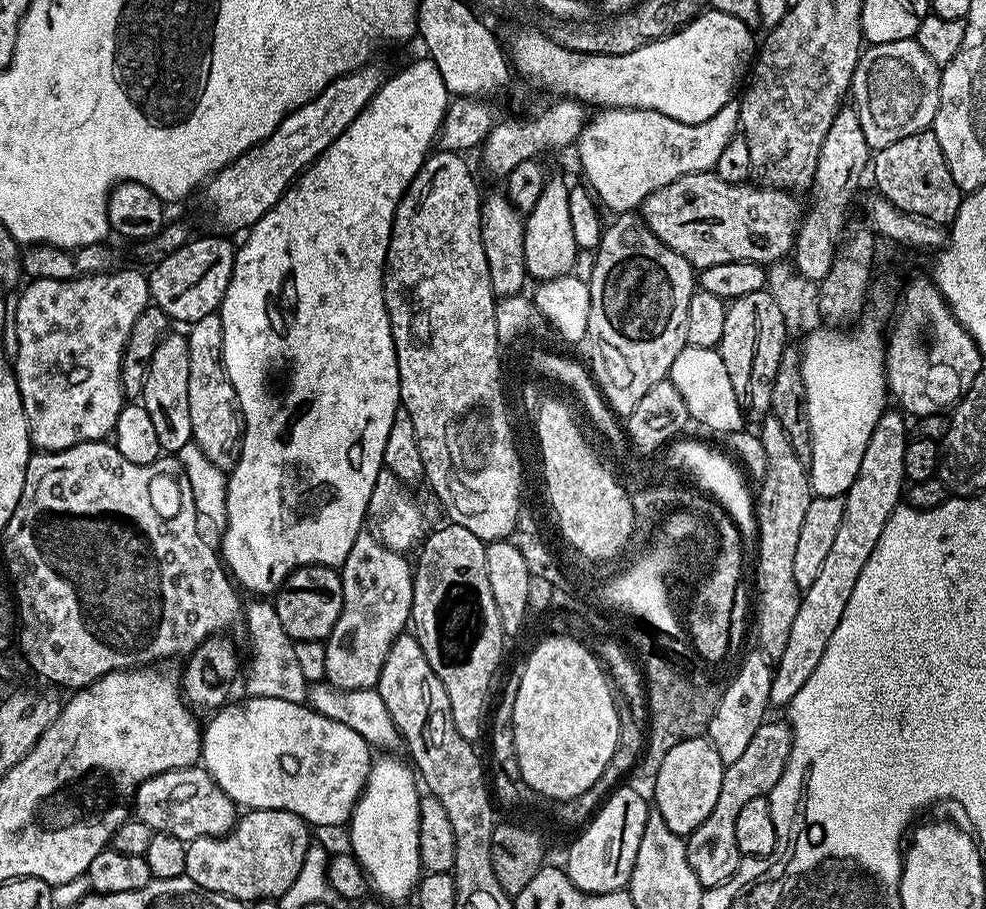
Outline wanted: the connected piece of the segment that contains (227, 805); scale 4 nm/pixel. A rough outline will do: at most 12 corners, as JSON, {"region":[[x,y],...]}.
{"region":[[203,766],[140,780],[135,819],[185,842],[225,836],[238,805]]}

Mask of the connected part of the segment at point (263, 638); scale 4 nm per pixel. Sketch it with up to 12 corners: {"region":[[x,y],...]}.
{"region":[[275,603],[244,610],[248,696],[305,703],[306,674]]}

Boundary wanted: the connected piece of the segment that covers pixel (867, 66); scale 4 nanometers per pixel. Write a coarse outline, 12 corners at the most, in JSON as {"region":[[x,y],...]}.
{"region":[[915,38],[861,51],[850,100],[869,149],[931,129],[941,65]]}

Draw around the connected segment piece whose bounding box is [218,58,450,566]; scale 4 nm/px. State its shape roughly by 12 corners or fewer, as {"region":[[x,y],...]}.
{"region":[[391,73],[235,249],[244,445],[343,564],[401,407],[396,207],[450,93]]}

